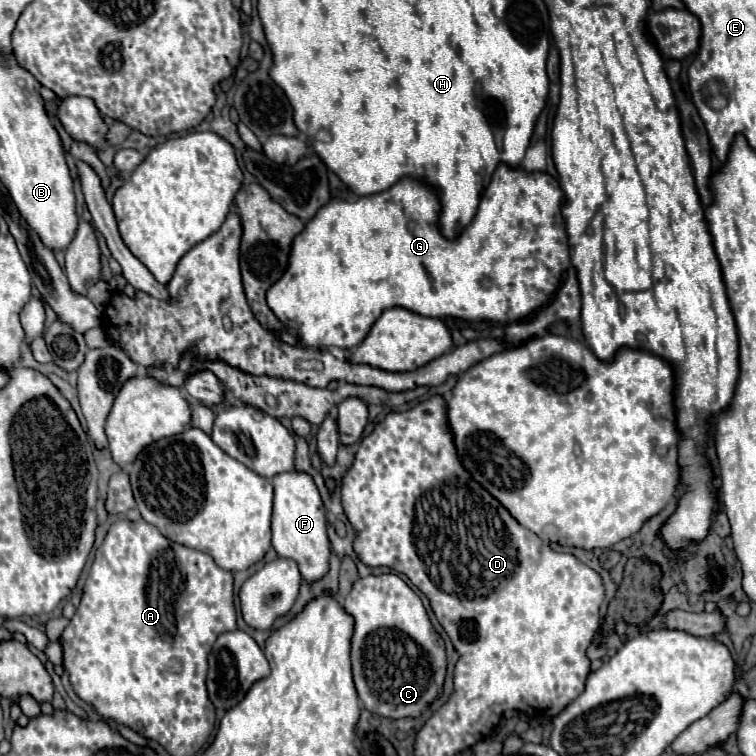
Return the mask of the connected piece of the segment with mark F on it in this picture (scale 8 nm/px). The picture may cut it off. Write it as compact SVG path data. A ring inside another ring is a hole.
M287 471L273 477L275 499L273 499L273 547L279 557L287 557L299 563L301 575L307 581L321 579L329 569L329 537L325 527L325 507L313 477L305 471Z

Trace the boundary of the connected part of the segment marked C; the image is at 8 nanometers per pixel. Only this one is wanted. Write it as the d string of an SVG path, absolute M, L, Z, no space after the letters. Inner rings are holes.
M395 573L367 575L353 583L343 605L355 617L351 665L363 707L387 719L421 717L443 693L447 653L419 595Z

